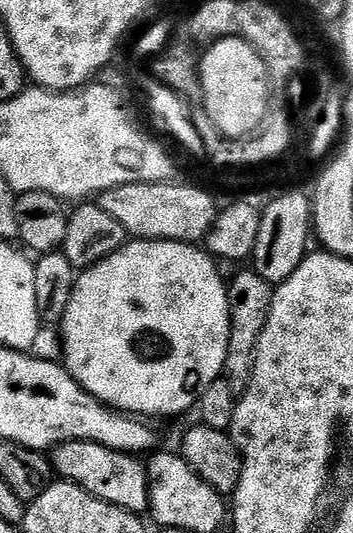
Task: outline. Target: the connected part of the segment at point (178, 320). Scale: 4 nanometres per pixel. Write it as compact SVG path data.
M130 239L115 254L103 258L95 266L84 269L74 279L71 302L67 302L67 310L59 325L59 343L63 366L99 402L118 412L132 414L138 418L149 416L181 416L184 412L194 411L197 398L224 373L227 358L227 342L229 341L229 290L226 277L221 277L217 269L218 261L209 252L202 250L196 243L184 240L139 240Z

